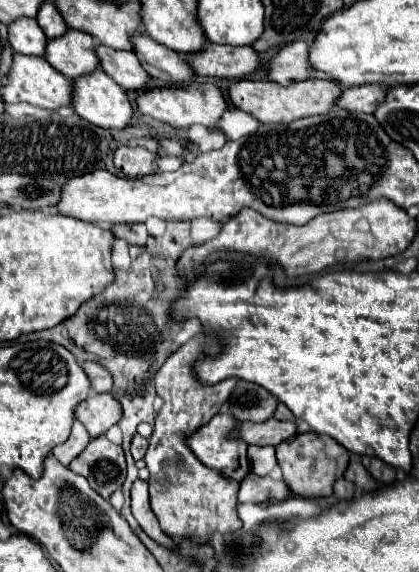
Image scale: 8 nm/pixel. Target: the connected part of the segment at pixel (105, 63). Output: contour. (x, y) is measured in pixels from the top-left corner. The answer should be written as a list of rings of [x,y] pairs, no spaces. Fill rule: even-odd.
[[[104,45],[96,47],[96,57],[100,69],[112,77],[126,91],[142,91],[148,83],[148,73],[144,73],[138,57],[132,51],[116,51]]]

